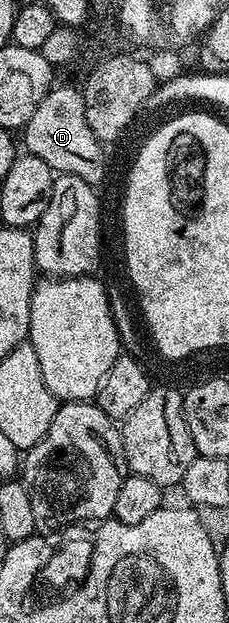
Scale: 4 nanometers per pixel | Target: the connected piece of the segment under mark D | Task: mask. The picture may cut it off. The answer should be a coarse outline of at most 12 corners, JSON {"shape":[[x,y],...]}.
{"shape":[[53,85],[23,149],[57,175],[103,180],[105,147],[77,87]]}

